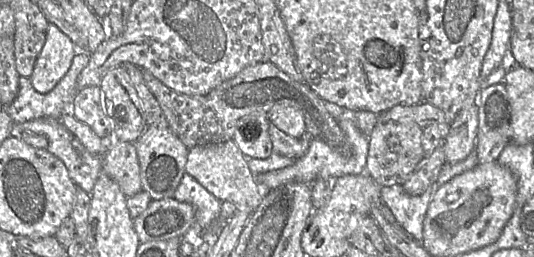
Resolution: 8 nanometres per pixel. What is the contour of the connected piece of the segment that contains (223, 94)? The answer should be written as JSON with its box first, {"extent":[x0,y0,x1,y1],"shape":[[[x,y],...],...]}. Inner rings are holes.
{"extent":[143,59,354,159],"shape":[[[266,59],[242,69],[206,95],[178,93],[147,70],[143,70],[143,79],[158,101],[170,129],[189,150],[198,145],[228,141],[233,138],[239,119],[254,112],[268,114],[275,105],[281,104],[301,111],[309,138],[324,142],[345,159],[354,156],[350,142],[324,101],[306,83],[295,81]]]}

